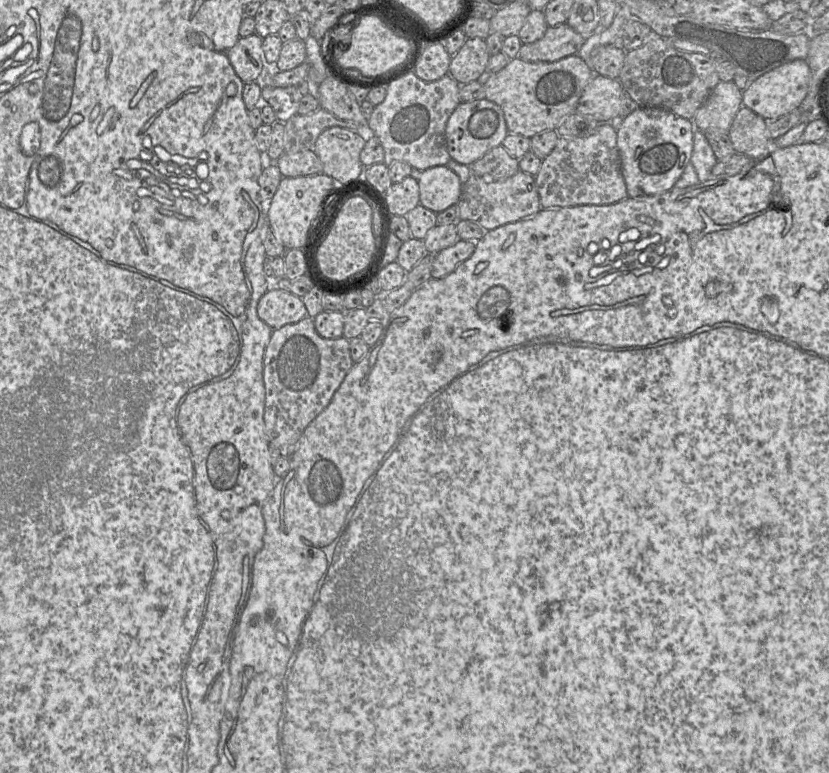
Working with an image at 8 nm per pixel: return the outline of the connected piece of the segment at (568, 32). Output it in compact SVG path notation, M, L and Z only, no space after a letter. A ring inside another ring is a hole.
M566 23L547 28L544 36L531 44L522 44L518 58L529 62L555 62L576 55L586 37Z

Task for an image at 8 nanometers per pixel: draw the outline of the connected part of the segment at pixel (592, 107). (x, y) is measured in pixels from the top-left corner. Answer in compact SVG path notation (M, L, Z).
M595 74L584 89L575 113L592 117L600 123L612 124L621 118L628 97L618 79Z

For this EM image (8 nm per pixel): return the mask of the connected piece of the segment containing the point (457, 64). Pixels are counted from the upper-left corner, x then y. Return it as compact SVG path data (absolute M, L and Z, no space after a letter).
M467 38L460 50L451 56L448 74L460 85L483 79L489 58L485 39Z

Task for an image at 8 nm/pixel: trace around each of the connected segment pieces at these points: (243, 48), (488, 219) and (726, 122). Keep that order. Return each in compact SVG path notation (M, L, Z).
M254 33L240 37L229 51L229 60L244 83L266 82L266 63L262 49L263 38Z
M521 170L505 180L484 180L471 171L471 176L462 185L457 202L459 220L475 222L486 231L529 218L541 209L535 176Z
M720 81L691 121L701 131L728 133L742 105L742 91L736 84L733 81Z

